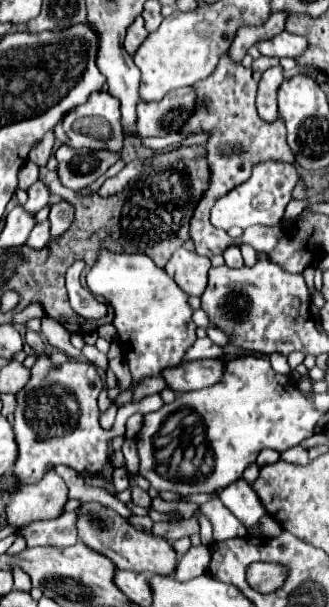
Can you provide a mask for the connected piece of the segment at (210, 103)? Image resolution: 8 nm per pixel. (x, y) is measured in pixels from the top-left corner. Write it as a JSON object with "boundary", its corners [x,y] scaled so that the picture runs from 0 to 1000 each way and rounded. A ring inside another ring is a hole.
{"boundary":[[[681,91],[657,117],[638,127],[626,127],[626,133],[602,133],[590,147],[602,150],[602,176],[590,189],[571,196],[571,203],[559,206],[559,216],[565,219],[614,219],[614,216],[638,219],[626,245],[632,245],[632,265],[638,265],[638,282],[644,282],[638,308],[608,328],[590,348],[590,357],[578,361],[578,387],[596,400],[596,417],[638,427],[650,420],[675,420],[705,404],[717,407],[760,404],[784,417],[815,417],[839,407],[845,394],[863,387],[869,367],[833,371],[833,374],[778,371],[778,374],[748,377],[736,390],[705,394],[693,390],[687,381],[650,374],[632,357],[638,357],[638,344],[650,331],[675,325],[681,318],[693,318],[705,308],[742,301],[760,292],[766,275],[784,272],[784,265],[809,265],[809,259],[815,265],[857,265],[857,269],[894,265],[894,255],[881,252],[881,242],[869,239],[869,209],[851,196],[833,203],[809,203],[784,193],[778,176],[772,176],[778,133],[766,130],[766,117],[742,114],[729,104],[723,107],[705,104],[693,91]]]}

